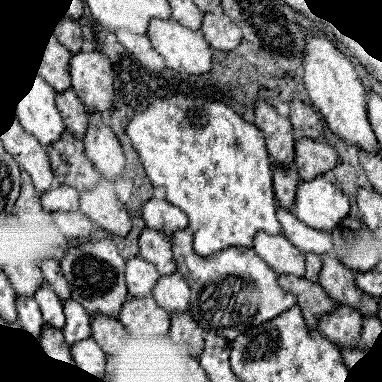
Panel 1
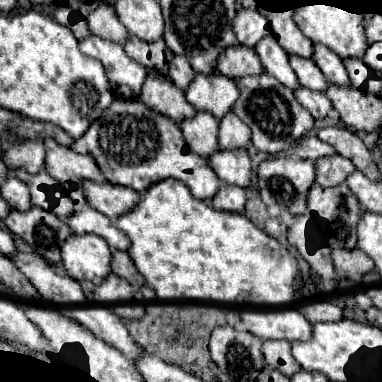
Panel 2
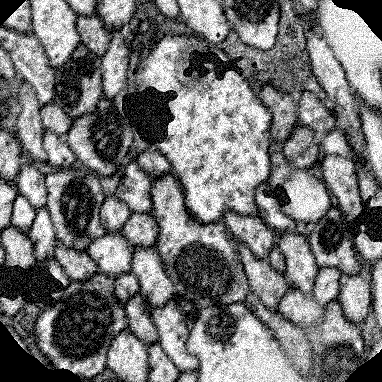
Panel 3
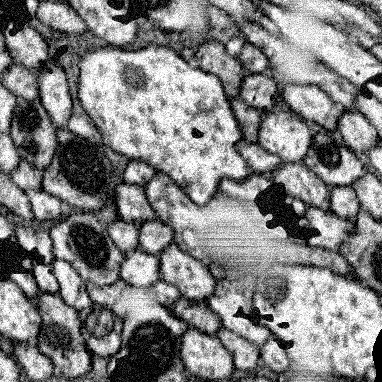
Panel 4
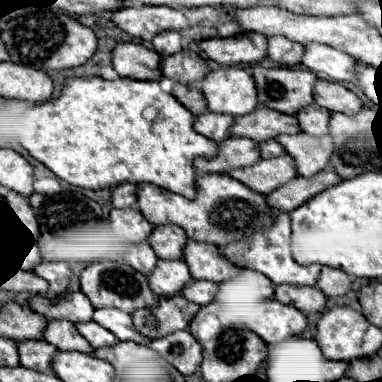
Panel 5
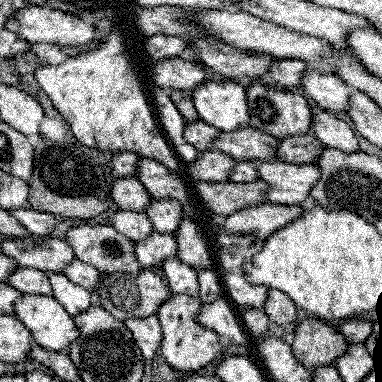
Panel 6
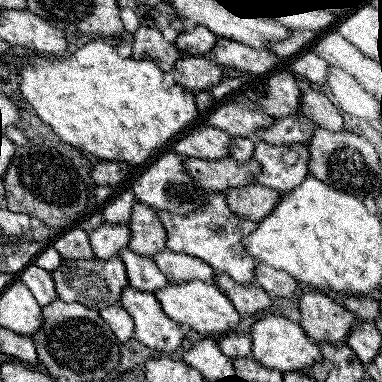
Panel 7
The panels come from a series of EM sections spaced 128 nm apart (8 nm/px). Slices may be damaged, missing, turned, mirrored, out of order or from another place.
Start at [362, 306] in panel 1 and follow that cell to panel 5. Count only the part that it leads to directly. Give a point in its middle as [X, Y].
[265, 124]

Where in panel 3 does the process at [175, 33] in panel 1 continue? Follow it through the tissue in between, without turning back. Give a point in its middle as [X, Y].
[201, 11]

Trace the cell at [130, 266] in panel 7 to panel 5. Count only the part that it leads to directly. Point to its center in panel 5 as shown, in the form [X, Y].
[203, 293]

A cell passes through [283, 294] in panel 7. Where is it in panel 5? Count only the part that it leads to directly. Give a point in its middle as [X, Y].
[334, 283]

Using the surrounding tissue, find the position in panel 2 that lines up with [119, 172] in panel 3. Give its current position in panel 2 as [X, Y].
[263, 180]

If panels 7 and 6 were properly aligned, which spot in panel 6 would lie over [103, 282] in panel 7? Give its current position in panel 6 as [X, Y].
[131, 285]

